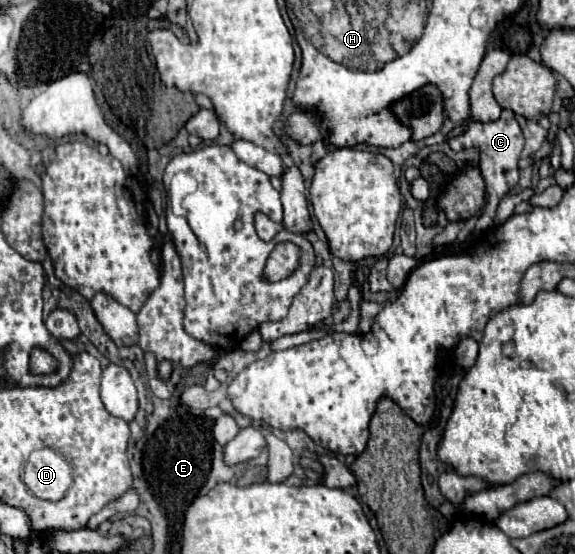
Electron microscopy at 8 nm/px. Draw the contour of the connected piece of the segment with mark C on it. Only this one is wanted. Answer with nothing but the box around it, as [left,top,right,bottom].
[450,109,524,233]

